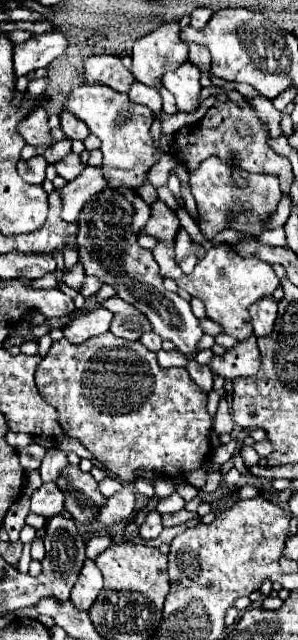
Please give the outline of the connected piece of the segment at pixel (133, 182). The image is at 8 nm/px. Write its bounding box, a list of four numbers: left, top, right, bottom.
[64,82,158,190]

